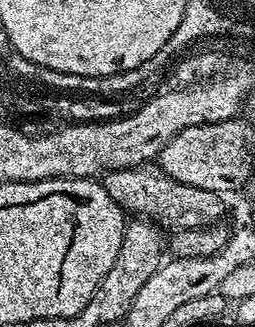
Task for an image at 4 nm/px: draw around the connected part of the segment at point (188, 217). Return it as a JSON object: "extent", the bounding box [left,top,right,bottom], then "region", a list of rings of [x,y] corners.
{"extent":[100,165,226,231],"region":[[[154,165],[108,171],[101,176],[100,182],[102,188],[108,193],[108,197],[112,197],[112,201],[116,201],[116,205],[120,205],[127,216],[141,217],[149,222],[157,223],[163,229],[174,231],[200,229],[216,225],[224,219],[222,214],[226,211],[226,203],[219,192],[184,185],[168,177]]]}

